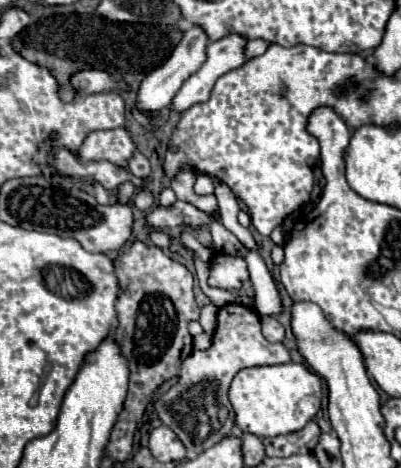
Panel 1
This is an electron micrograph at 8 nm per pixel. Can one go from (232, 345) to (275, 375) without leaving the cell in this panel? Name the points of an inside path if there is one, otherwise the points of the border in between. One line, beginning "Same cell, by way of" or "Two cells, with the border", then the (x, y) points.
Two cells, with the border (236, 425), (235, 411), (233, 410), (231, 401), (229, 400), (229, 390), (233, 378), (243, 368), (284, 364), (285, 362), (291, 360)

